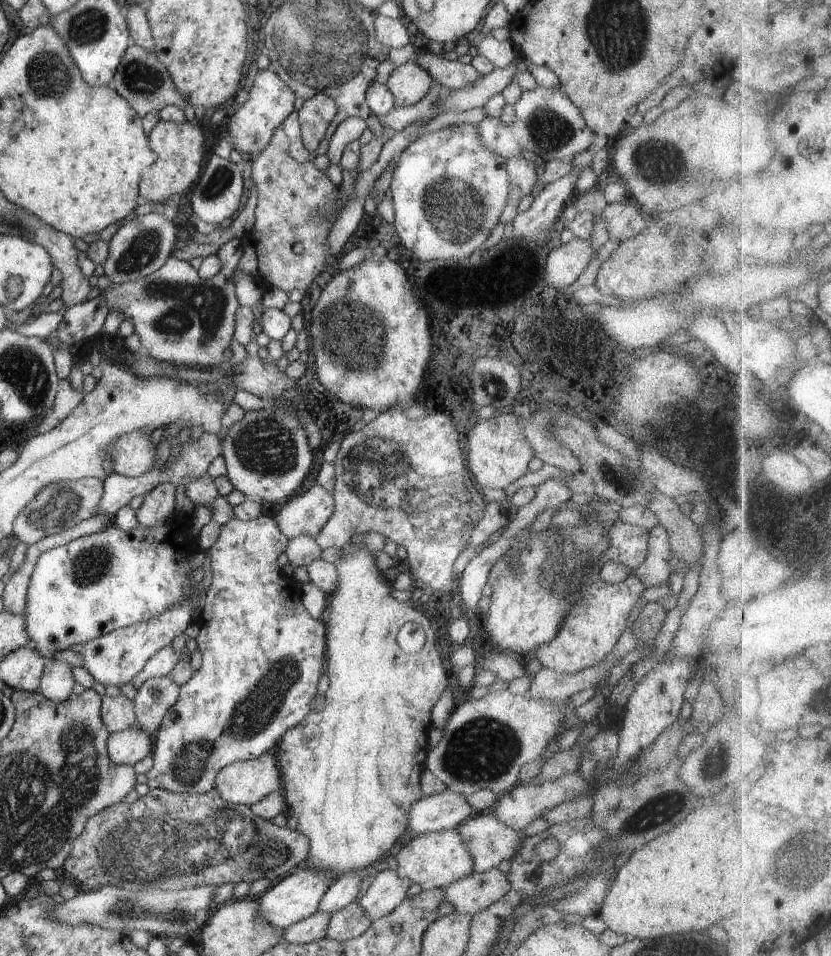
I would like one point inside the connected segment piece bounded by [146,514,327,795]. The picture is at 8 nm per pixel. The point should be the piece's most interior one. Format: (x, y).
(263, 655)

